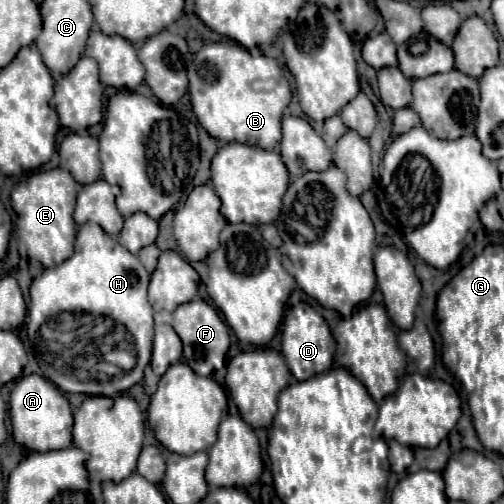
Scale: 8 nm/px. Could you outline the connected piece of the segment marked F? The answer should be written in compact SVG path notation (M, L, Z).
M192 299L188 303L182 303L172 313L172 327L178 333L178 337L184 343L184 361L198 373L210 377L216 369L224 369L224 355L230 347L230 331L226 323L220 319L216 309L208 305L202 299Z

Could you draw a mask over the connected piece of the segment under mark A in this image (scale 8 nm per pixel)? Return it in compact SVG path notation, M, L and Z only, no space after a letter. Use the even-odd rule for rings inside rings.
M26 375L16 381L10 393L10 419L14 441L32 451L54 451L72 445L72 407L64 393L40 375Z

